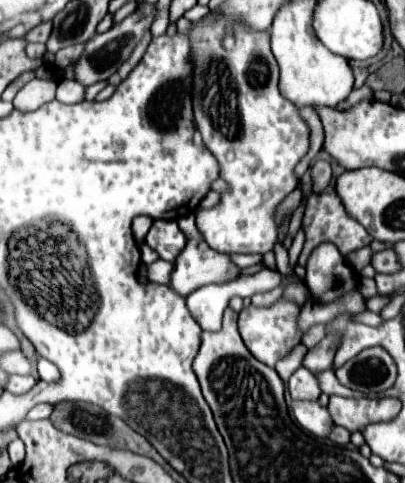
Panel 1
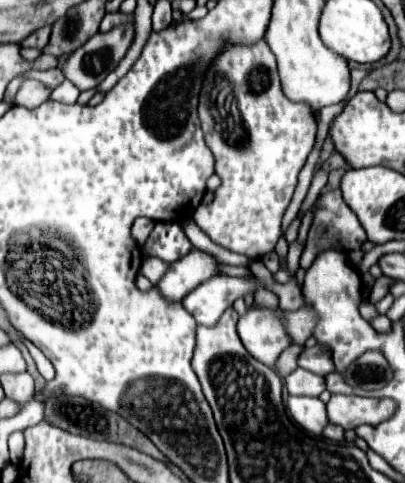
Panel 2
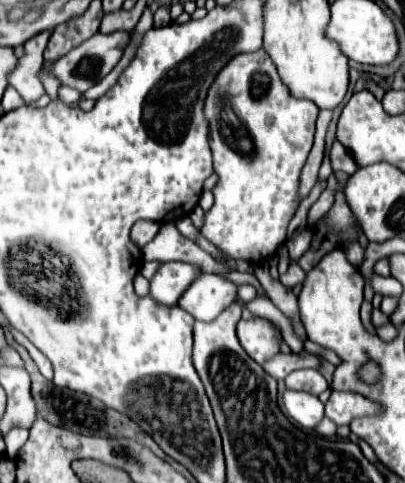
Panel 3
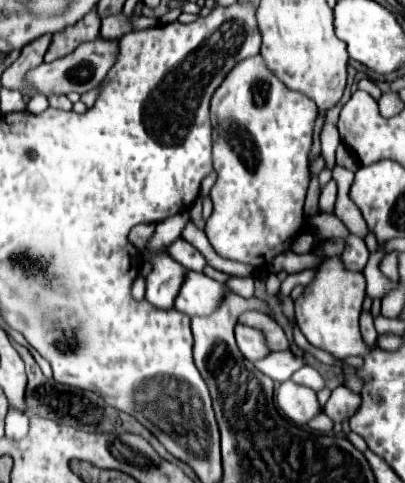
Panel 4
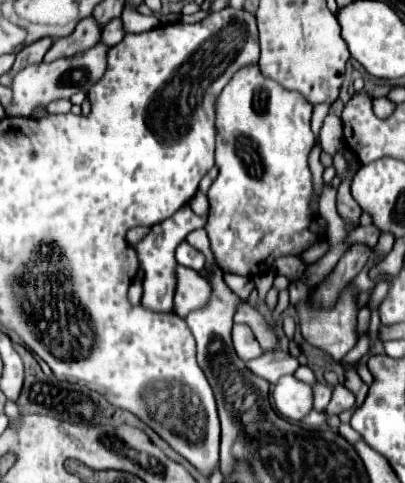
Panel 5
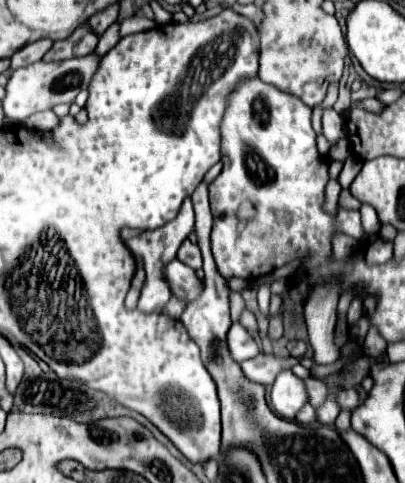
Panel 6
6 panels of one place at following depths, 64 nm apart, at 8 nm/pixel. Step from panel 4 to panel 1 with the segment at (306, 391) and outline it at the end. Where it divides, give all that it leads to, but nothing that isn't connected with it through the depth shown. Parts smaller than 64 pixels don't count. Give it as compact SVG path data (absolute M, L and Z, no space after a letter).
M294 400L292 412L294 412L298 424L318 438L326 438L334 426L328 410L324 406L320 406L318 400Z

